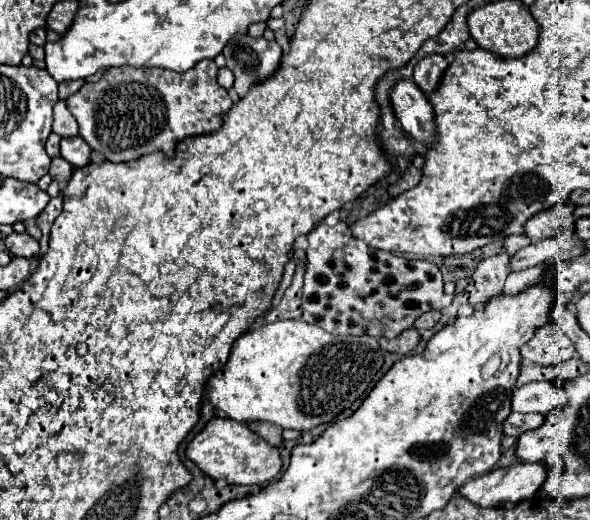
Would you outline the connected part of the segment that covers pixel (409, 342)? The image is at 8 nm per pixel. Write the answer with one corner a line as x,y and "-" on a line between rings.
415,328
405,330
401,336
397,336
397,340
379,340
381,348
387,352
397,352
397,354
409,354
417,348
421,336

